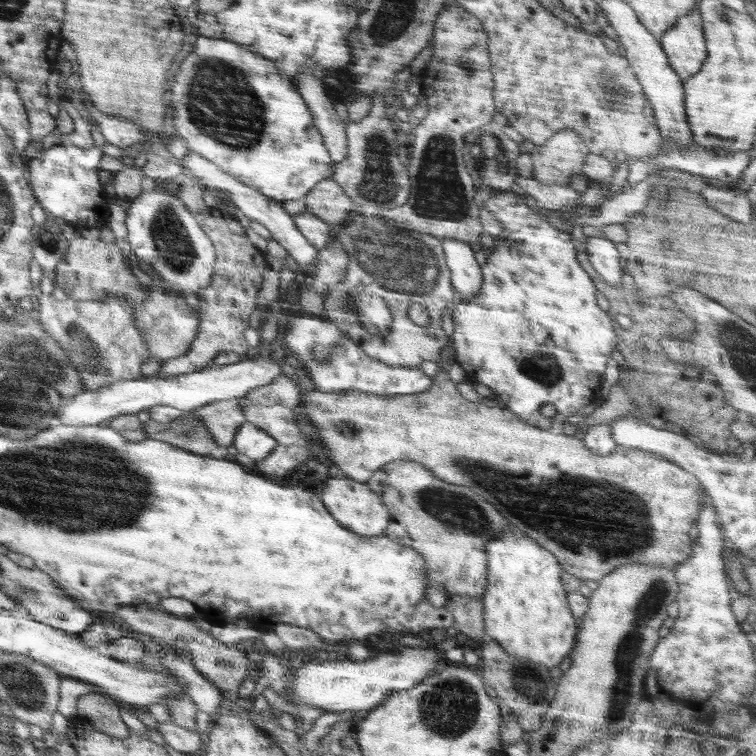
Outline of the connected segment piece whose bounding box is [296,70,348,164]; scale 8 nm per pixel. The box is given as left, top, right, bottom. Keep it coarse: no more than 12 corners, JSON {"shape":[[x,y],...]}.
{"shape":[[304,70],[297,90],[333,163],[348,156],[346,125],[316,74]]}

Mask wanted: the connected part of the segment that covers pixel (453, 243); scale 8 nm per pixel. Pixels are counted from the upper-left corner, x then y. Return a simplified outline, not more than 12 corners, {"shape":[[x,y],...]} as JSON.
{"shape":[[442,239],[463,300],[480,295],[482,269],[469,243]]}

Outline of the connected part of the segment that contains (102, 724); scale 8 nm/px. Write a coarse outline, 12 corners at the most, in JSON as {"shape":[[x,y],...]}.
{"shape":[[83,694],[78,716],[100,732],[121,739],[130,734],[119,705],[109,694]]}

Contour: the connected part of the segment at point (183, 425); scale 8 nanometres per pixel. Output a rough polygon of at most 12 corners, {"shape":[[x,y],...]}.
{"shape":[[200,415],[144,422],[147,439],[202,456],[219,447]]}

